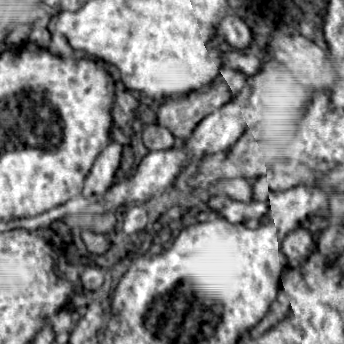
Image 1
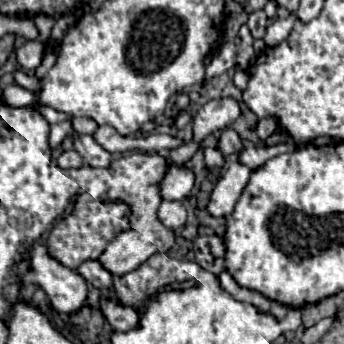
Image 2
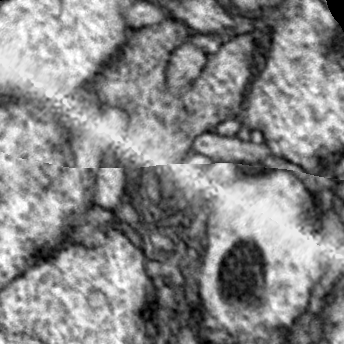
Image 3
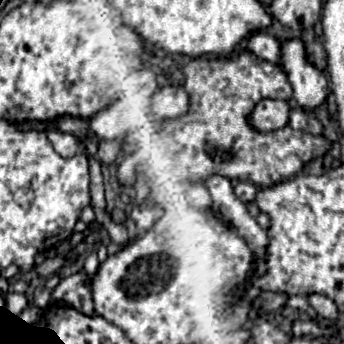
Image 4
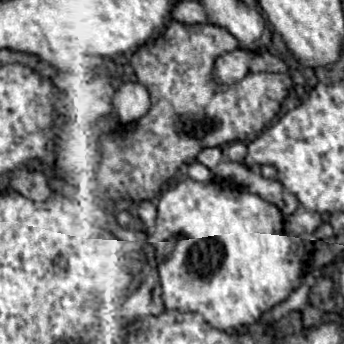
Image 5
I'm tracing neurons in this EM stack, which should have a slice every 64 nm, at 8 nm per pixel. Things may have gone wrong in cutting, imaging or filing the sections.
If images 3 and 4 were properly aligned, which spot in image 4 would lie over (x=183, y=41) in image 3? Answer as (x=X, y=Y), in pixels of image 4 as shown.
(x=278, y=100)

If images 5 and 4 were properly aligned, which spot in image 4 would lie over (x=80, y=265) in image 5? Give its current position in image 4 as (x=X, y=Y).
(x=44, y=207)

